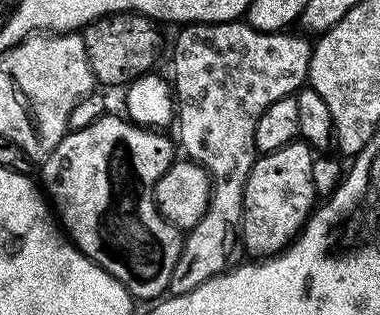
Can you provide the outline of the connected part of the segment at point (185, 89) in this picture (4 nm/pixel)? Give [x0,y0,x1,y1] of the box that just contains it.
[167,21,314,296]

